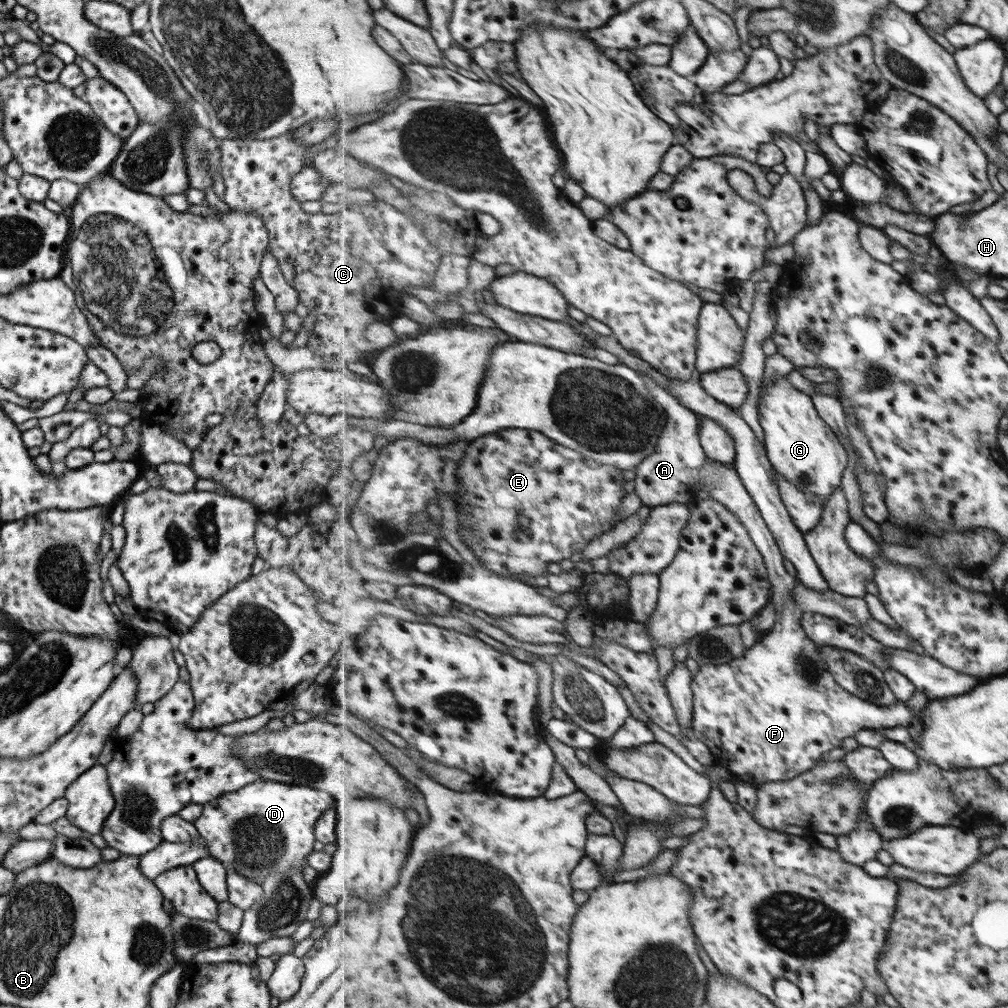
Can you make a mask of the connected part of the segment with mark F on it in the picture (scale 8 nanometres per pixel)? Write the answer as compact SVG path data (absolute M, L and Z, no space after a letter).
M707 457L700 470L700 481L710 498L725 504L750 530L751 539L762 553L770 573L773 586L771 602L775 603L778 612L775 628L761 640L761 644L755 644L741 658L731 660L728 664L700 666L699 672L694 676L692 732L695 738L702 740L712 750L716 758L715 764L741 775L747 783L759 789L762 784L791 780L805 771L810 771L829 750L839 748L845 738L851 738L863 729L886 729L895 726L909 728L915 722L915 712L907 706L906 701L897 702L891 707L871 704L871 701L847 692L847 689L835 680L834 674L827 667L821 647L807 636L806 629L802 627L805 612L793 598L798 579L785 570L783 562L786 559L739 471L733 465Z

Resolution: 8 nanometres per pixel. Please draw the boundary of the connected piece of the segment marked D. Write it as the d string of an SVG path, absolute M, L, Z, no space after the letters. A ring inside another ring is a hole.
M258 778L237 790L225 792L204 803L193 826L202 838L208 856L218 860L224 867L234 868L237 873L242 873L243 876L250 877L260 884L272 866L278 868L279 872L288 872L290 868L301 871L307 855L317 848L317 841L313 834L315 821L327 811L327 808L334 808L334 798L330 798L314 787Z

